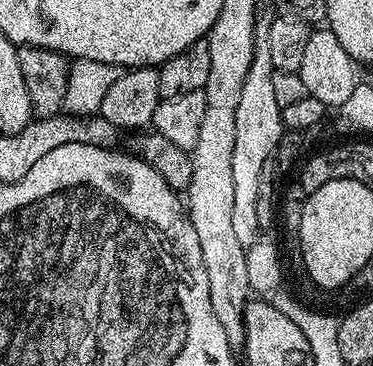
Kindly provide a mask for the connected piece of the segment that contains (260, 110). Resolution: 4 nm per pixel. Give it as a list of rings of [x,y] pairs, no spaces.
[[[260,22],[256,26],[254,58],[250,62],[246,82],[242,82],[242,98],[238,98],[238,106],[234,110],[234,154],[230,158],[230,171],[234,174],[233,225],[238,242],[242,242],[245,250],[262,232],[258,224],[258,186],[260,180],[264,179],[263,163],[280,147],[280,140],[286,131],[280,117],[280,103],[278,98],[274,98],[273,71],[268,45],[268,24]]]

